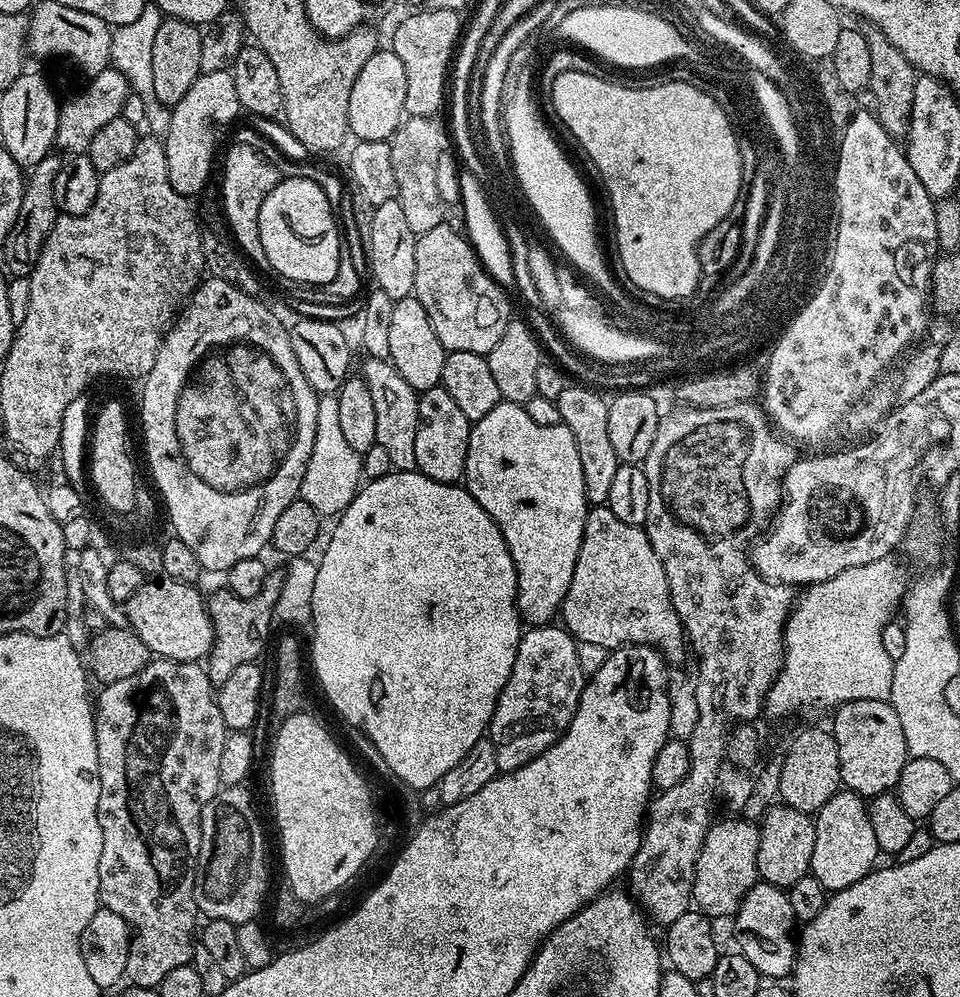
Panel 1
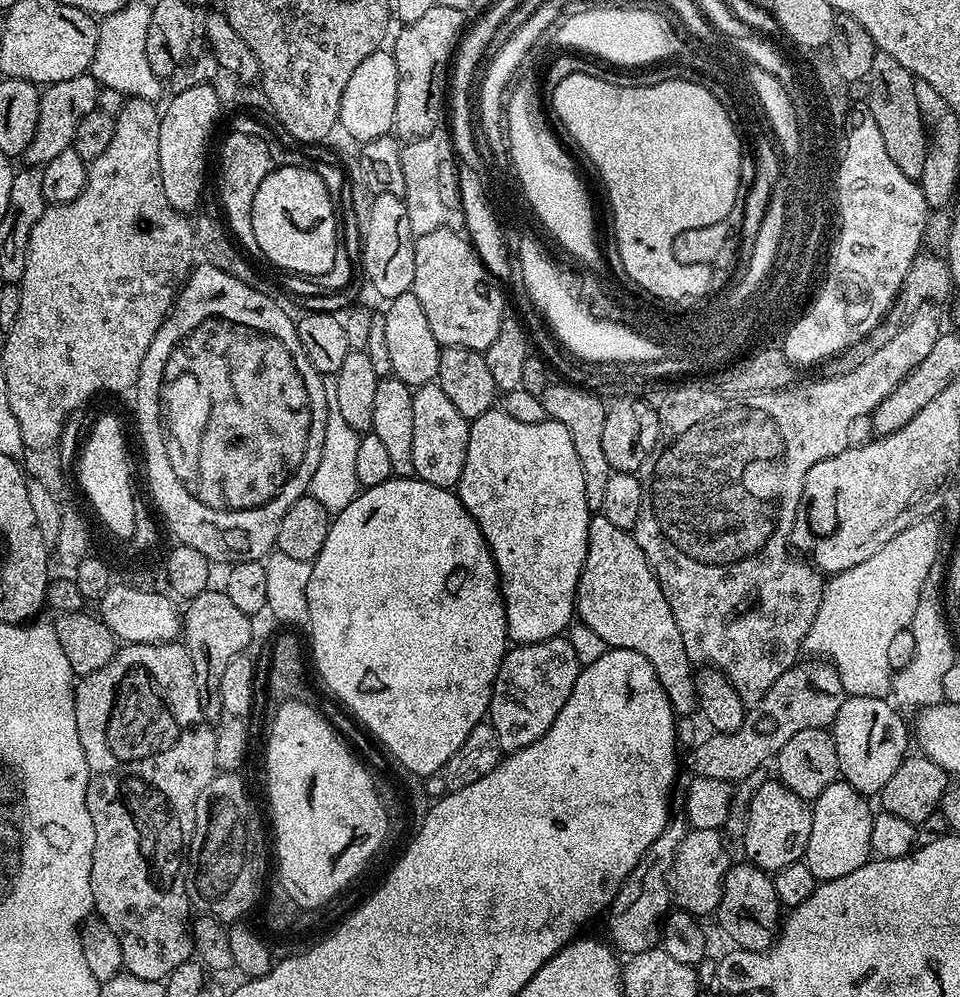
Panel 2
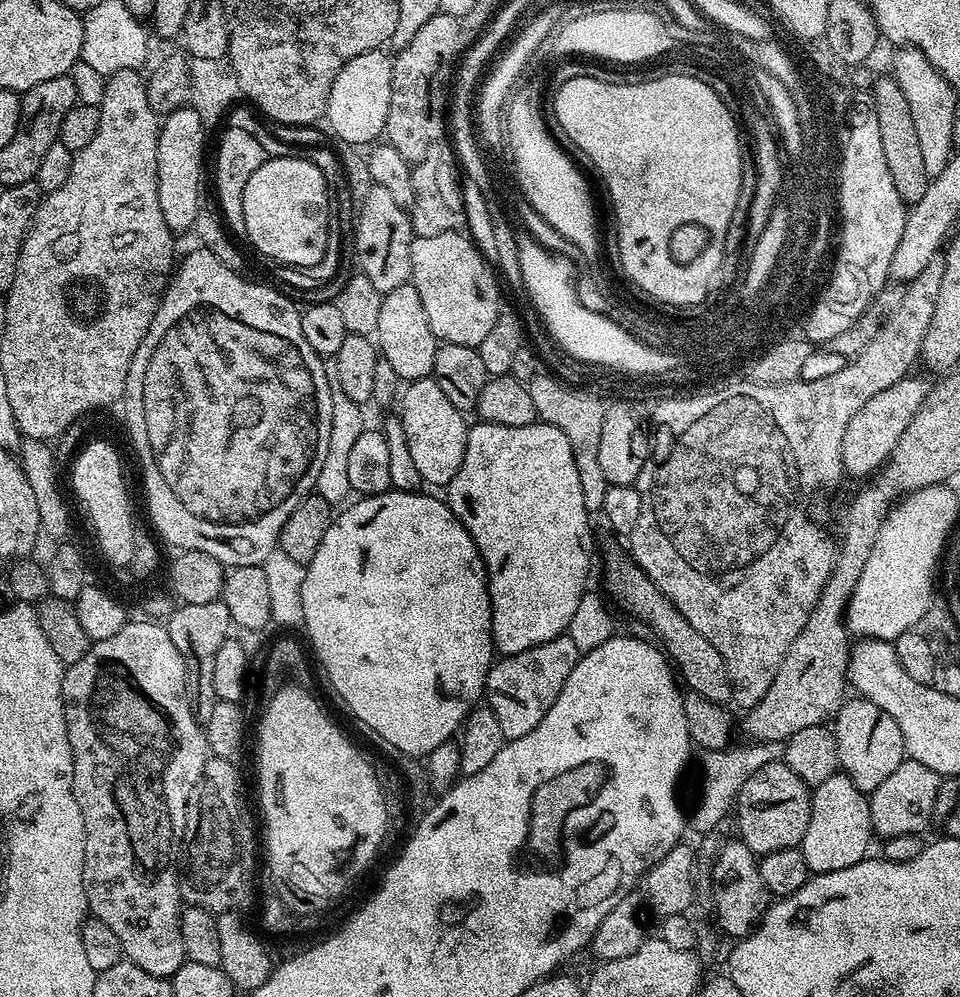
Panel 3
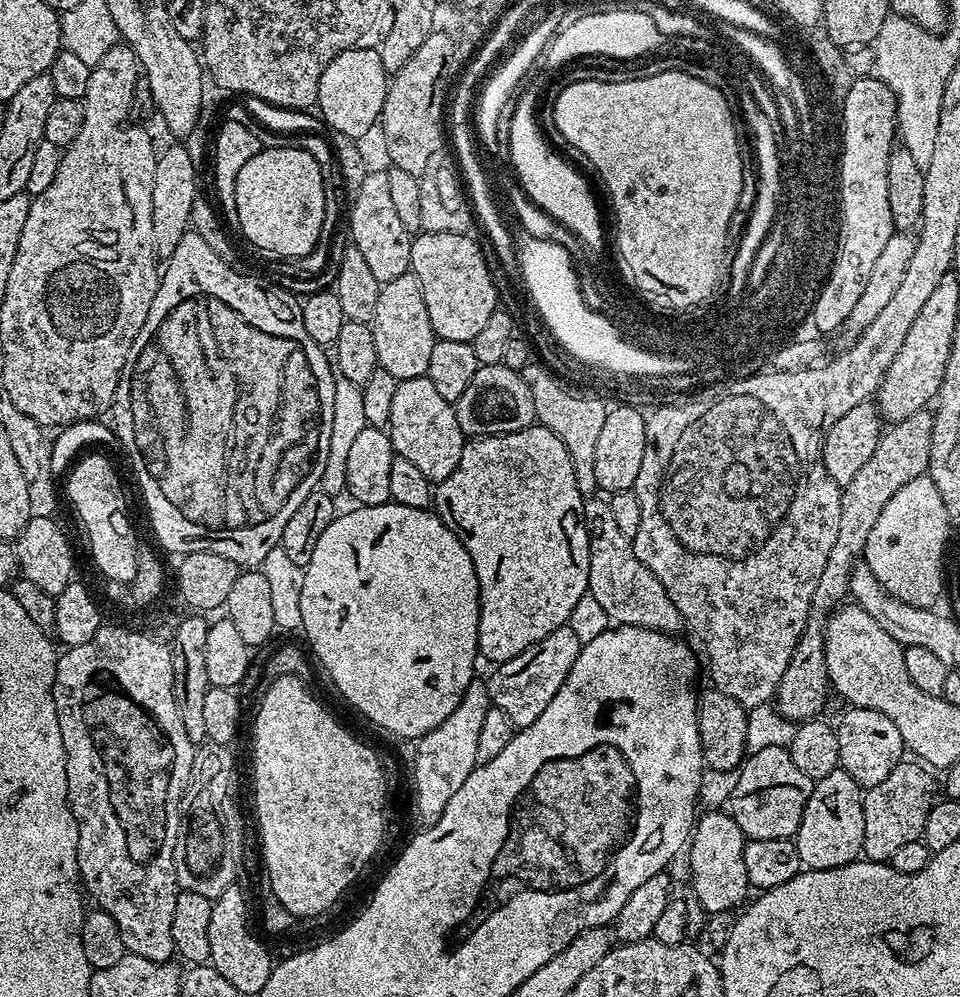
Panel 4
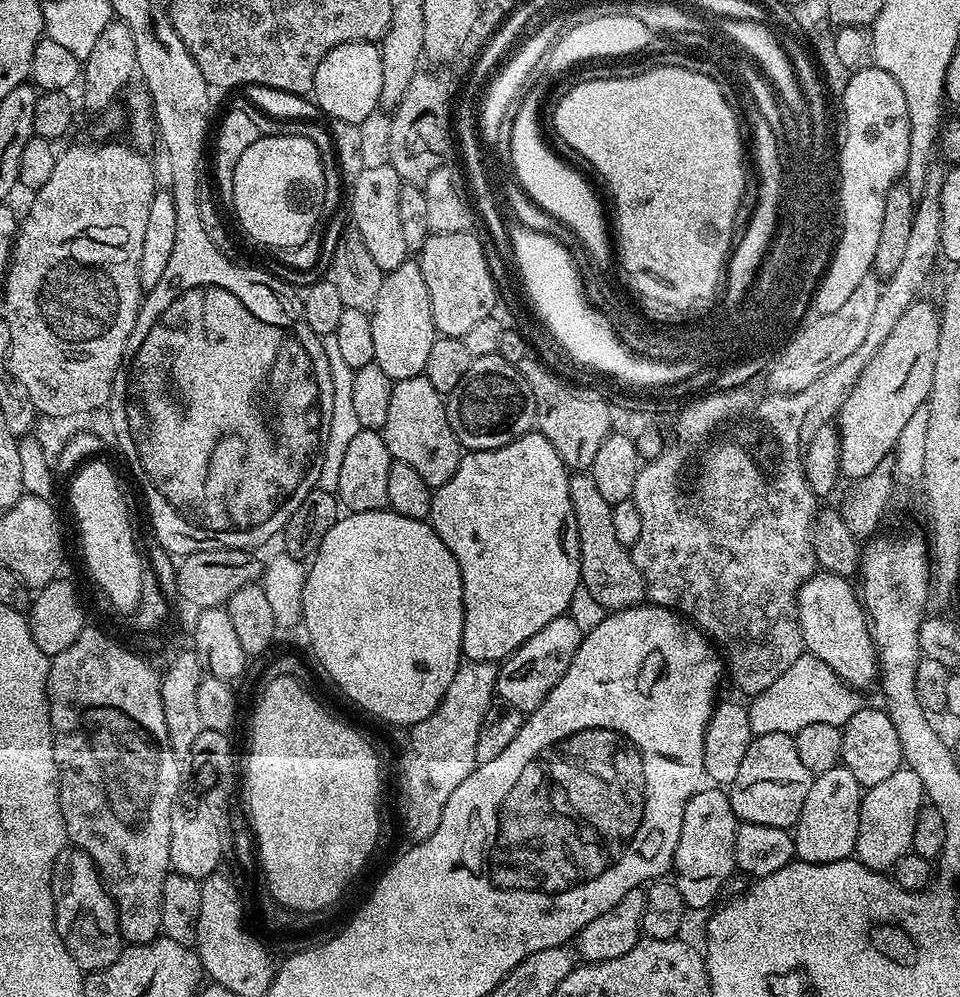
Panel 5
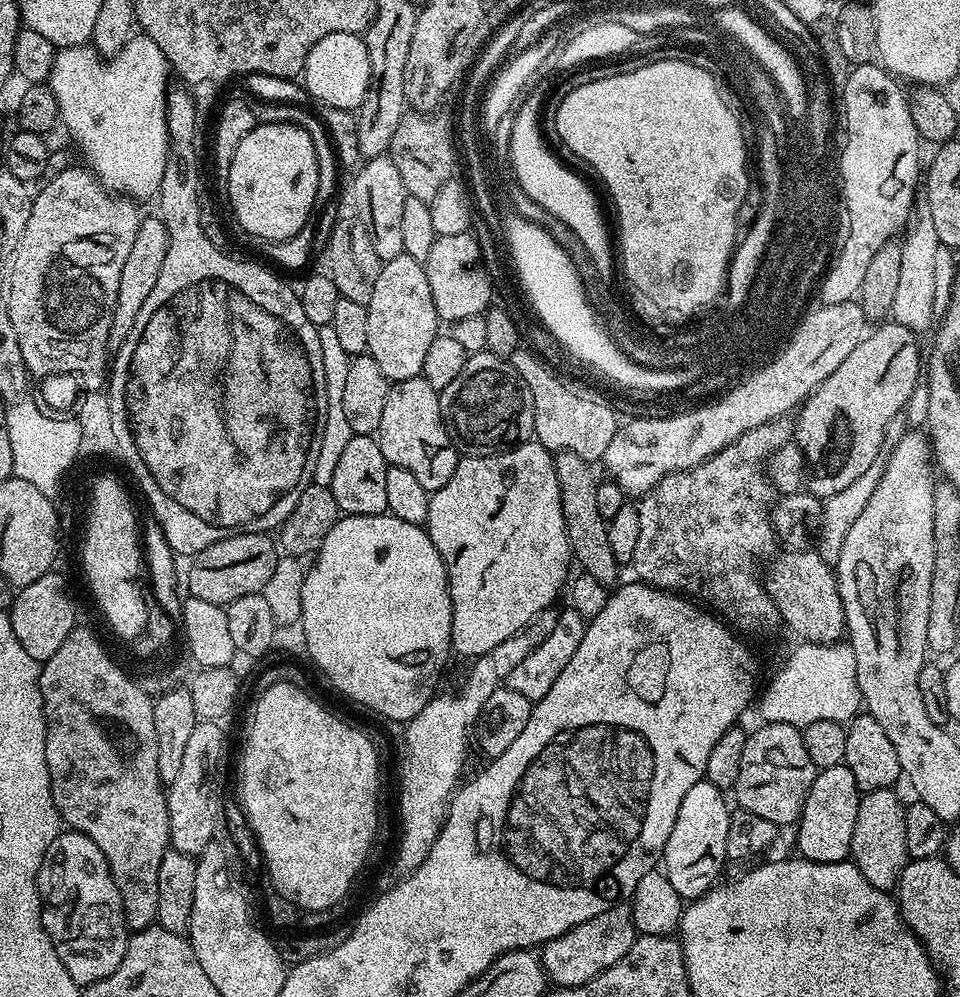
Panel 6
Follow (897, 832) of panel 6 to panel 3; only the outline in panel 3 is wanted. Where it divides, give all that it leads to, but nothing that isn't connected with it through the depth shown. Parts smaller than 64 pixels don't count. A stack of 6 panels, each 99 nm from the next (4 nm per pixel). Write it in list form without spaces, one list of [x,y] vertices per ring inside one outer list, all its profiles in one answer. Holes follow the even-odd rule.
[[[905,758],[898,770],[893,770],[882,781],[882,786],[875,788],[868,796],[873,833],[880,838],[923,833],[923,828],[933,823],[931,814],[941,779],[937,772],[930,770],[930,766],[922,766],[922,762]]]

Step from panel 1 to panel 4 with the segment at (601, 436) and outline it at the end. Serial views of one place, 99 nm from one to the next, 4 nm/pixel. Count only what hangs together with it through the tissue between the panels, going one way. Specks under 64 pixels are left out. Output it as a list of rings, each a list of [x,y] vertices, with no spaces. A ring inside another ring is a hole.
[[[530,362],[522,369],[521,378],[530,386],[530,398],[534,398],[534,414],[539,427],[550,430],[562,446],[566,446],[566,454],[570,454],[570,462],[574,466],[574,478],[578,482],[580,495],[588,498],[597,491],[594,478],[594,454],[598,443],[599,433],[606,422],[609,405],[597,404],[590,400],[577,400],[568,395],[568,384],[557,376],[549,367],[544,368],[537,362]]]

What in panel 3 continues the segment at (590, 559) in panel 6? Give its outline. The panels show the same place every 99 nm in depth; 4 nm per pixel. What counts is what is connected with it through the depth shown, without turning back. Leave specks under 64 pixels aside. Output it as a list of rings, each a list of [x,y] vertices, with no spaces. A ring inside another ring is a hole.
[[[620,552],[605,554],[604,588],[612,595],[613,605],[616,603],[622,611],[641,620],[657,636],[655,639],[662,645],[687,691],[702,694],[702,698],[710,698],[710,702],[715,704],[727,705],[732,700],[732,679],[722,654],[718,654],[718,650],[714,650],[714,646],[710,646],[710,642],[706,642],[706,638],[702,638],[702,634],[682,618],[680,611],[660,593],[655,582],[636,565],[631,555],[624,553],[623,556]]]

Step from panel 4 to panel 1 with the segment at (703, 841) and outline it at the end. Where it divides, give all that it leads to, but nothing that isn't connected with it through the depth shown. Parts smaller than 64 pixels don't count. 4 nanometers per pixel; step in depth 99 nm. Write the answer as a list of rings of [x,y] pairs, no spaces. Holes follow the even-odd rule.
[[[763,882],[756,883],[742,898],[740,908],[734,917],[734,923],[736,923],[737,930],[740,931],[740,945],[738,945],[738,951],[741,956],[748,959],[753,969],[755,969],[759,975],[761,972],[764,978],[791,977],[792,969],[796,966],[796,954],[798,951],[798,940],[796,937],[798,921],[794,910],[790,910],[790,898],[785,889],[776,888],[773,884],[766,884]]]

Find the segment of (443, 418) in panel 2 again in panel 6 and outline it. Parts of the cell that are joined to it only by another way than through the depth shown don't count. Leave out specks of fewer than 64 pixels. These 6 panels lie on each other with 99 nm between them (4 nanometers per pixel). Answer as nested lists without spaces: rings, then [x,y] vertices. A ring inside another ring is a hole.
[[[423,375],[395,381],[389,387],[378,439],[384,461],[393,468],[410,470],[410,474],[414,474],[414,478],[430,494],[450,482],[458,453],[444,425],[439,391],[430,386]]]

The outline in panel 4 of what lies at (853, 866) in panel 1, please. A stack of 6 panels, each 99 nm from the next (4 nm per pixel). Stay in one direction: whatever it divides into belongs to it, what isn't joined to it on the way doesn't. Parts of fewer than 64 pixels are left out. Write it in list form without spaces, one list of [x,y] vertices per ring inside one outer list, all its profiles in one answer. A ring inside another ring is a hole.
[[[839,767],[815,781],[794,837],[801,865],[808,870],[830,870],[853,864],[861,859],[865,834],[864,797],[854,778]]]

